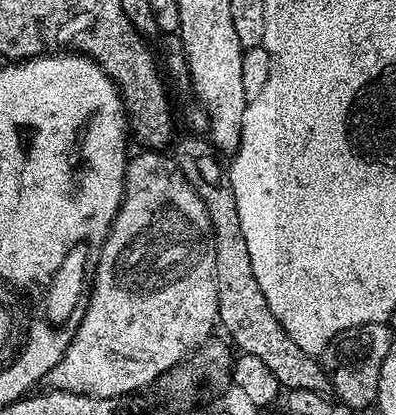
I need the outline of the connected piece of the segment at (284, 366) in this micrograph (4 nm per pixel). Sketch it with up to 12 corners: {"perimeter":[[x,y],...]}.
{"perimeter":[[191,134],[172,158],[214,226],[221,330],[279,388],[325,392],[321,362],[268,309],[227,164]]}

